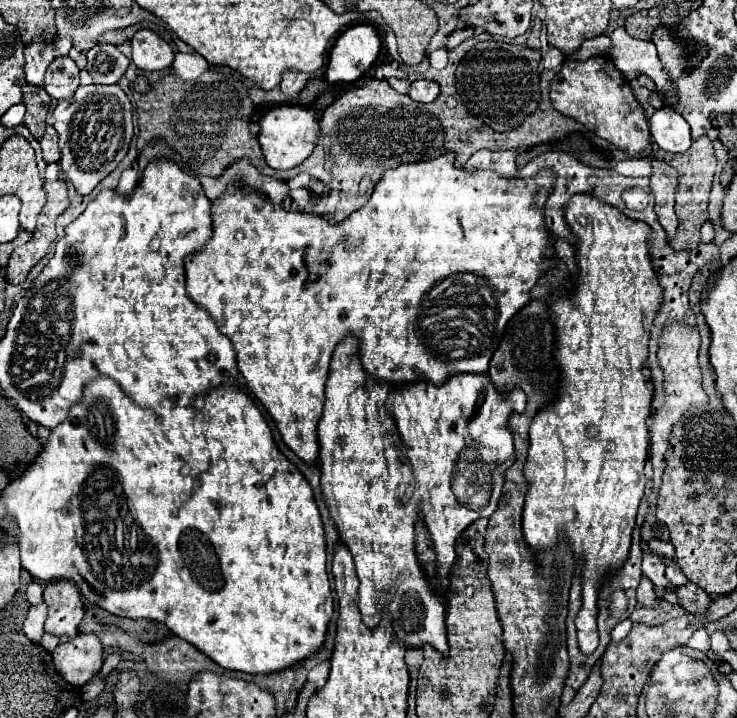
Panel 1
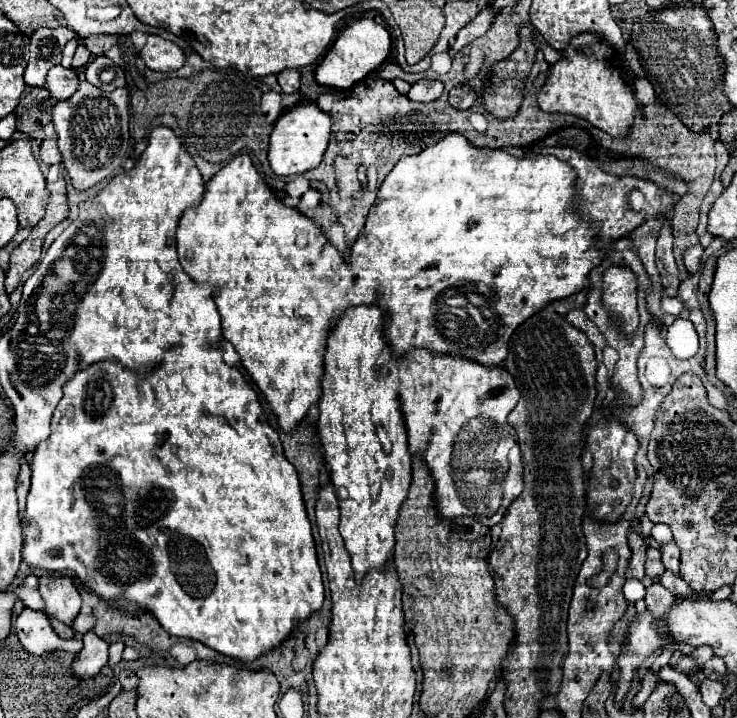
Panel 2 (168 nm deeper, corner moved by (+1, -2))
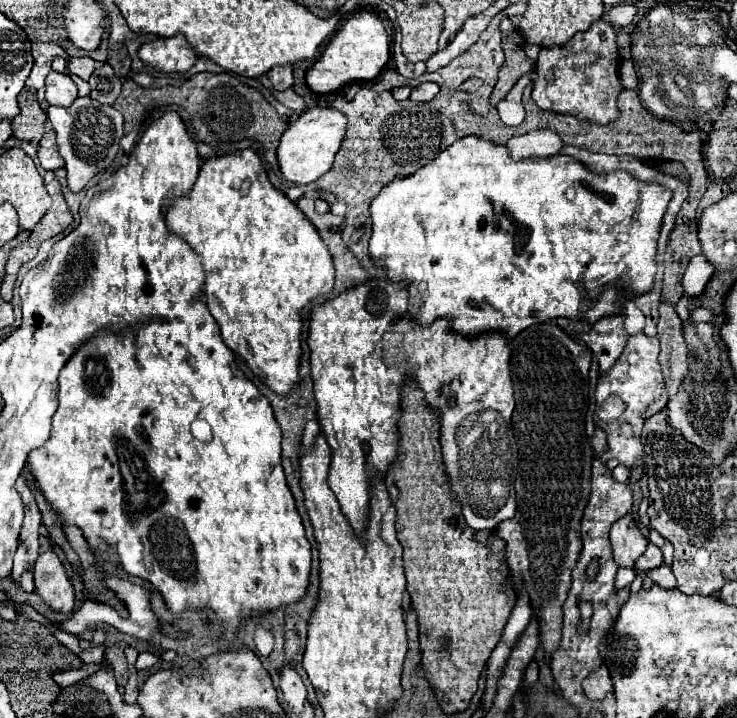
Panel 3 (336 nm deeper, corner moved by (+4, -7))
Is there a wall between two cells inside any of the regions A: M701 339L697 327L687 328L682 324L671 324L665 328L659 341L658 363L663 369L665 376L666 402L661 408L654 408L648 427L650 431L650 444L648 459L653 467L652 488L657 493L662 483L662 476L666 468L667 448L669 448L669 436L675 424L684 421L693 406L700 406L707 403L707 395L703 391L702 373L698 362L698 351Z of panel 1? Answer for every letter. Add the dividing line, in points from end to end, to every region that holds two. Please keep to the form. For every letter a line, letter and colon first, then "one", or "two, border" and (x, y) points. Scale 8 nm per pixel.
A: one

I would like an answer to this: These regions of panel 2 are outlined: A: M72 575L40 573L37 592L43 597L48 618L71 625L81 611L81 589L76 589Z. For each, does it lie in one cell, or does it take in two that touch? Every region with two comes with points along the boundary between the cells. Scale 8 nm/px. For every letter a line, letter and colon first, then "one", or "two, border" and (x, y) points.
A: one

